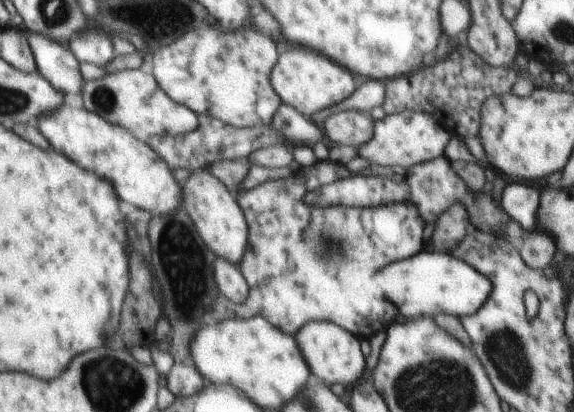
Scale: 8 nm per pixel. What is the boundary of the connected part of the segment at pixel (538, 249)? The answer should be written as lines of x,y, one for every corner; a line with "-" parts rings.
542,232
524,234
520,256
528,268
544,270
554,256
554,242
548,234
542,234

